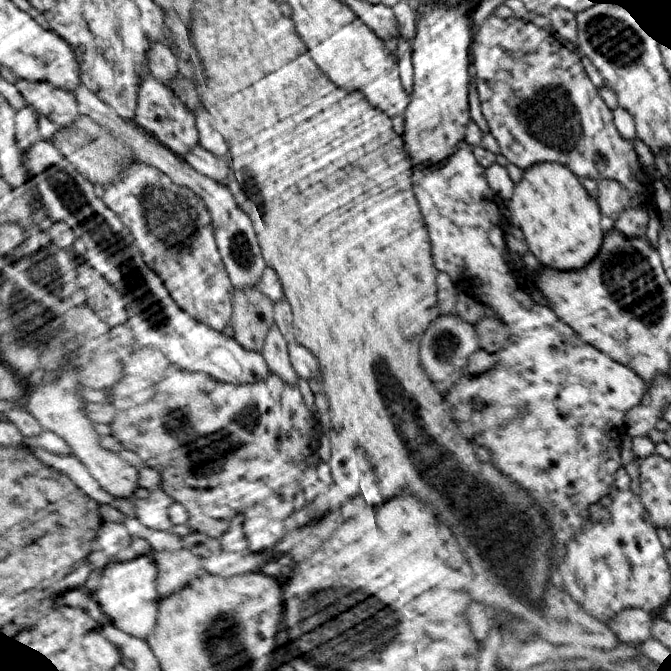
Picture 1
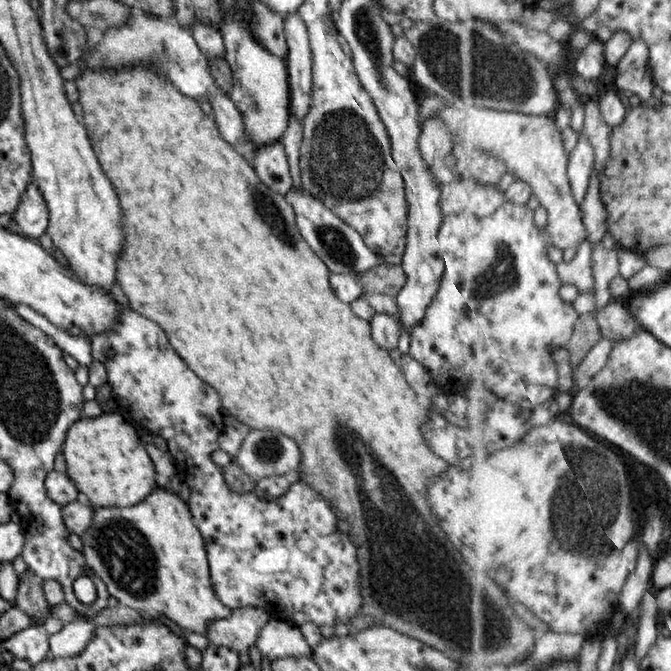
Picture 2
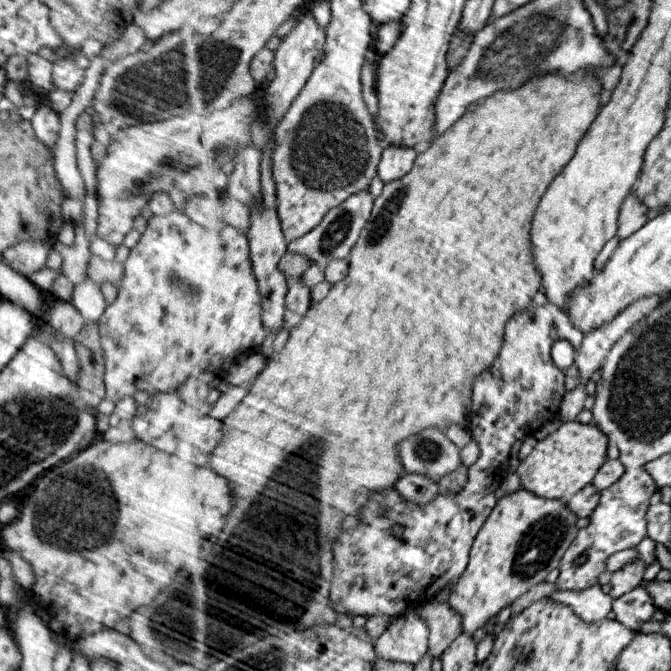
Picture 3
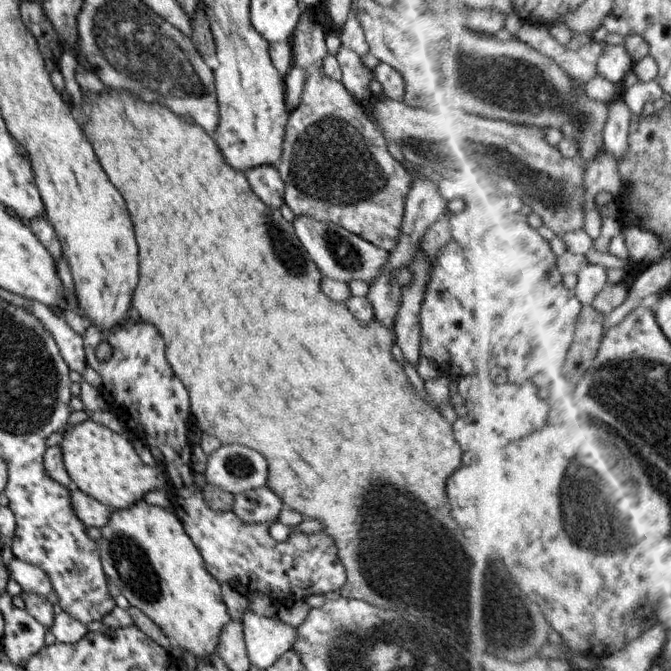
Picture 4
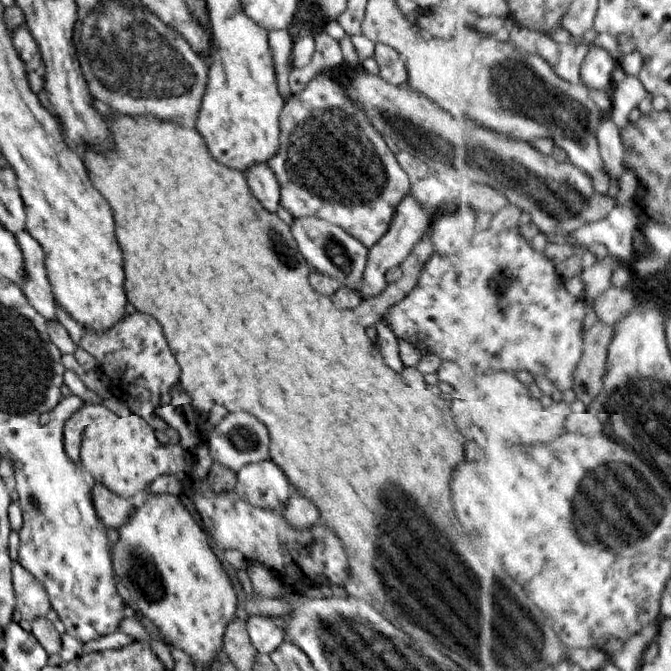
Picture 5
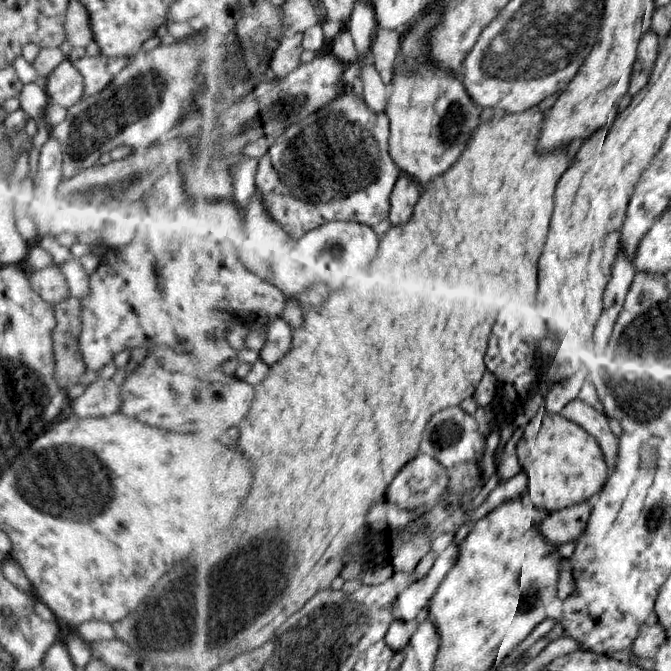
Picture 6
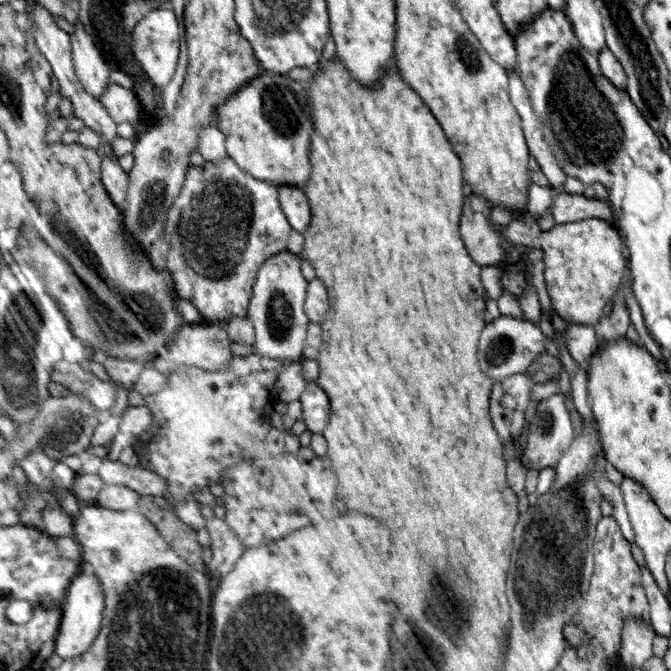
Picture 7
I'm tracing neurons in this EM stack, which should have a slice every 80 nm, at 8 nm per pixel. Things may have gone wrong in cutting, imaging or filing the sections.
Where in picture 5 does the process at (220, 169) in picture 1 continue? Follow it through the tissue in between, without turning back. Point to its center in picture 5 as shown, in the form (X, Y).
(260, 179)

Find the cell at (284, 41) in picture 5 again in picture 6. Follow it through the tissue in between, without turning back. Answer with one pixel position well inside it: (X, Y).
(386, 46)

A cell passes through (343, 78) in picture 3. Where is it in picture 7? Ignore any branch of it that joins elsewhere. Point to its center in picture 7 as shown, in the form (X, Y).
(224, 225)

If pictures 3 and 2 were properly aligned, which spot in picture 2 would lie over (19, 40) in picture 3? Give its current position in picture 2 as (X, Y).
(634, 26)

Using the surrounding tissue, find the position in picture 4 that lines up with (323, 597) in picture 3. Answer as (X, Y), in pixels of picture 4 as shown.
(356, 580)

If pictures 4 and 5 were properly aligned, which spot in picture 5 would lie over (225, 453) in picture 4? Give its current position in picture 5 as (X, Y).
(237, 421)

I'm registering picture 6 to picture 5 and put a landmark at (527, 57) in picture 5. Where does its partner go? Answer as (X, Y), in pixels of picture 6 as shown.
(138, 62)

